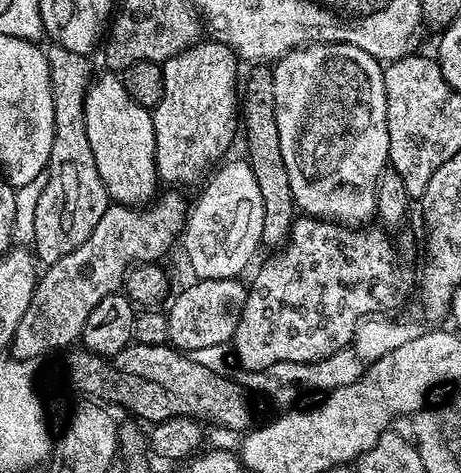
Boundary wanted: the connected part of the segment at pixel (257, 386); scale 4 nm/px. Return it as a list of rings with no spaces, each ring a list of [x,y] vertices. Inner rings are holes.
[[[346,347],[334,352],[332,356],[325,357],[324,360],[314,362],[280,361],[264,370],[241,371],[238,381],[247,391],[260,392],[268,396],[276,405],[290,408],[303,403],[300,401],[318,393],[319,390],[320,393],[327,394],[336,388],[352,384],[363,374],[365,367],[365,361],[356,356],[351,347]]]

